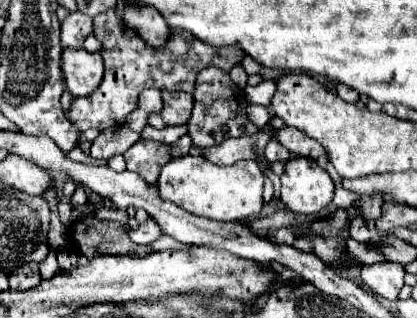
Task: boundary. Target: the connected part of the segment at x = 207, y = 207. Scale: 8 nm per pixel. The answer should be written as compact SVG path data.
M177 156L161 168L157 188L161 200L169 200L195 216L213 220L237 222L259 214L263 206L263 174L253 160L233 166L217 166L205 156Z

